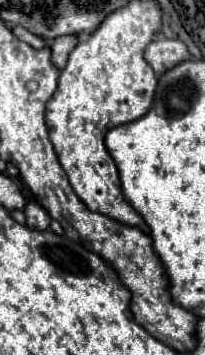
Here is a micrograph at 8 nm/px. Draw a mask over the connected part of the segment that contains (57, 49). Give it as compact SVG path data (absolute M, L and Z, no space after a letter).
M58 37L54 39L54 43L50 45L50 51L52 51L52 65L62 71L68 63L68 55L70 51L78 45L78 37Z

